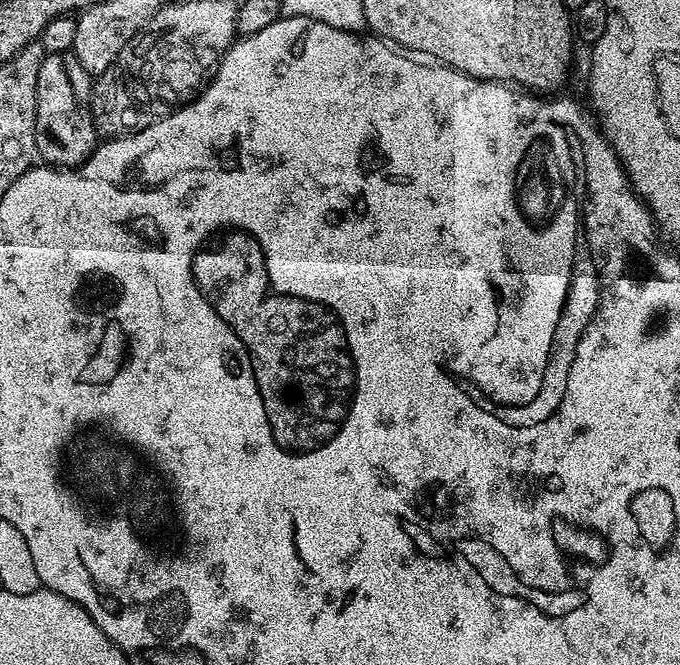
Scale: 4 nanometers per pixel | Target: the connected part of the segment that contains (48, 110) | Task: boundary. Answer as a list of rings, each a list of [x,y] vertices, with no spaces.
[[[58,52],[45,55],[38,66],[36,87],[36,121],[34,142],[39,159],[54,168],[76,168],[85,164],[92,151],[98,147],[96,123],[92,117],[91,72],[78,62],[73,52]]]

